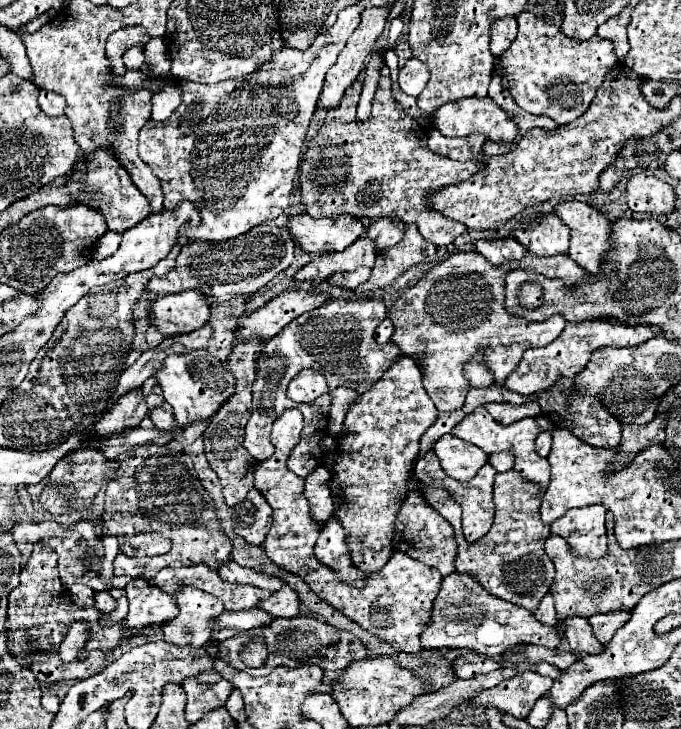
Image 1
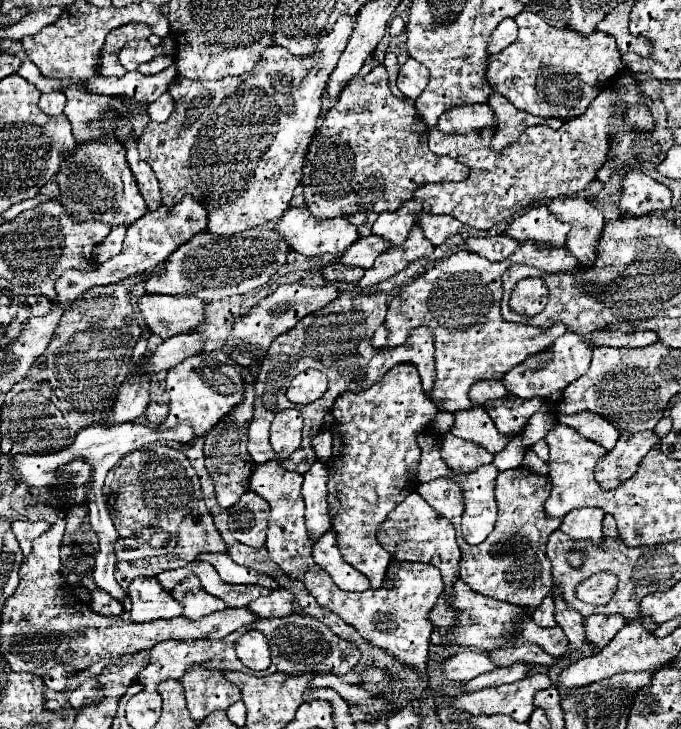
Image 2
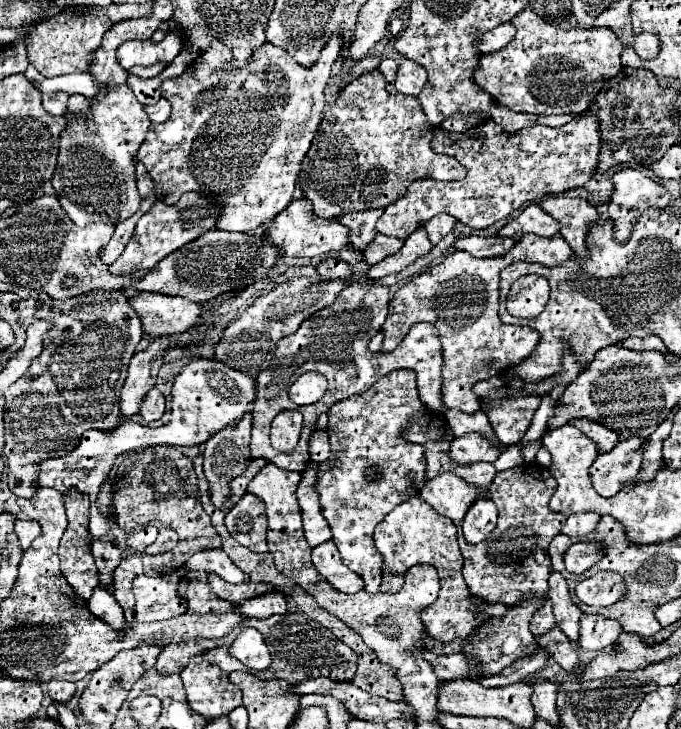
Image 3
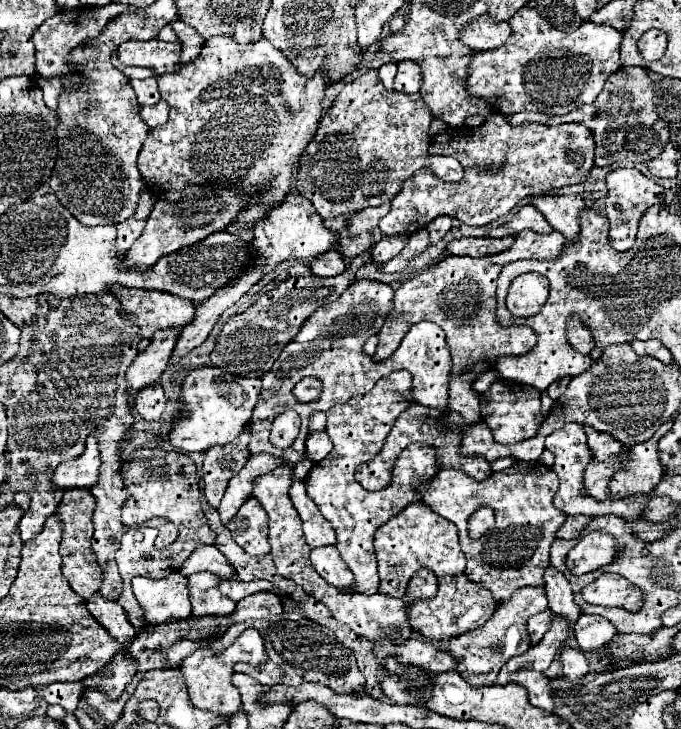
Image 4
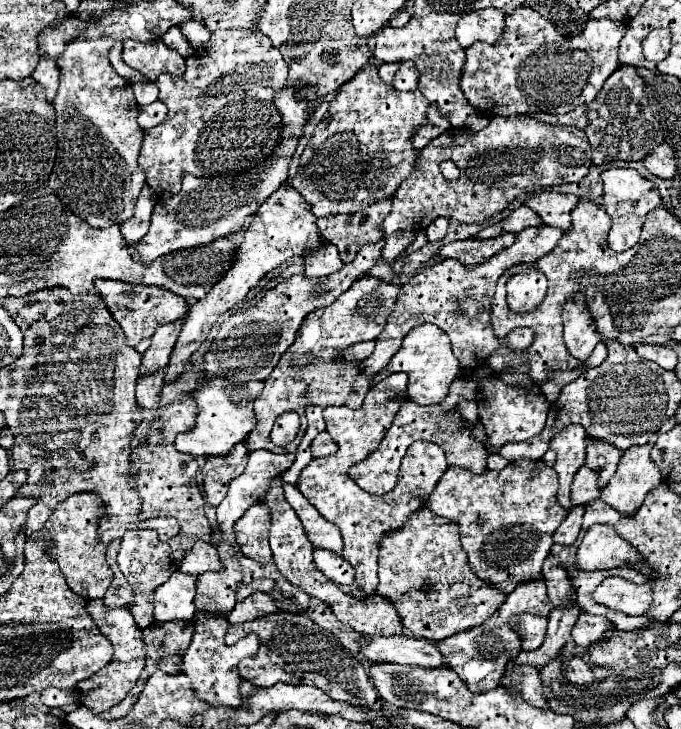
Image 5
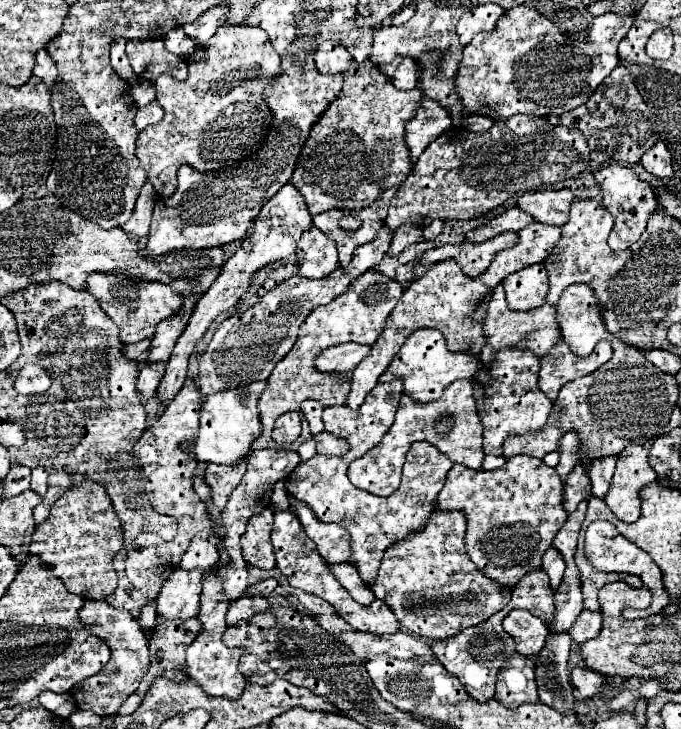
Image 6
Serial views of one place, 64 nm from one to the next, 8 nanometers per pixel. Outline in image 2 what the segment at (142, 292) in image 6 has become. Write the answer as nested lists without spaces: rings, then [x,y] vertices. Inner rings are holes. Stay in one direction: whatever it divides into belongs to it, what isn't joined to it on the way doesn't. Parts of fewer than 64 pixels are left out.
[[[144,294],[138,300],[138,310],[144,318],[144,326],[164,340],[196,330],[204,320],[204,302],[196,296]]]

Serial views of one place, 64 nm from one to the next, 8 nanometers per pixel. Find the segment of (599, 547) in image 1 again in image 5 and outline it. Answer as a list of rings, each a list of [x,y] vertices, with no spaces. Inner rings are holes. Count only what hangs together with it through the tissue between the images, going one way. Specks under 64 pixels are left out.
[[[580,506],[580,508],[574,508],[574,510],[566,516],[566,520],[558,526],[558,530],[554,532],[552,540],[554,540],[556,544],[562,544],[562,546],[574,544],[576,538],[578,538],[578,532],[580,532],[582,516],[584,516],[584,508],[582,508],[582,506]]]

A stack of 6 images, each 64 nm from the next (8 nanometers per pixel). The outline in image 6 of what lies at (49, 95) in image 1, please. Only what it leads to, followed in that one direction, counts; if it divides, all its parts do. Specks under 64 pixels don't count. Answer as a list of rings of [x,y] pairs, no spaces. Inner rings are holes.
[[[44,48],[38,50],[38,54],[36,54],[36,72],[34,72],[34,76],[38,76],[48,86],[48,90],[54,88],[58,70],[56,70],[54,62],[50,60],[50,56],[48,56],[48,52]]]

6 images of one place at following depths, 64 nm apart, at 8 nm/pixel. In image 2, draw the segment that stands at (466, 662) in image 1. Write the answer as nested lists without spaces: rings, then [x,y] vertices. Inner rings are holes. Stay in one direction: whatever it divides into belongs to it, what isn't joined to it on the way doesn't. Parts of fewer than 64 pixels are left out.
[[[460,650],[458,654],[444,660],[442,664],[444,676],[454,682],[468,682],[478,674],[490,672],[490,670],[494,670],[494,664],[490,662],[490,658],[486,654],[478,654],[472,650]]]

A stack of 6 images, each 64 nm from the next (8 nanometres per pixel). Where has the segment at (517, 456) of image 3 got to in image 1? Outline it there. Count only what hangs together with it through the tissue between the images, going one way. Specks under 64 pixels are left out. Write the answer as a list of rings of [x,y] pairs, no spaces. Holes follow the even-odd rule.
[[[498,452],[490,456],[490,464],[496,468],[496,472],[504,472],[510,470],[514,464],[514,454],[506,454],[506,452]]]

